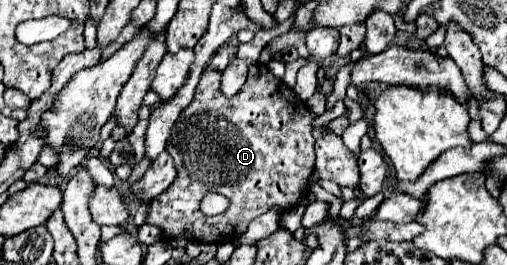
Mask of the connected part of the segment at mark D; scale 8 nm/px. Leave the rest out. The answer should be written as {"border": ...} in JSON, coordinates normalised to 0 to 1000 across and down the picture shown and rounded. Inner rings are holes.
{"border":[[[462,166],[434,174],[434,189],[418,211],[418,234],[402,264],[387,325],[383,377],[355,430],[351,460],[339,483],[339,513],[331,521],[327,558],[343,596],[351,657],[343,694],[296,762],[296,808],[288,830],[292,845],[304,845],[320,868],[323,906],[343,906],[351,891],[363,891],[367,906],[383,906],[394,921],[465,913],[489,868],[489,845],[505,815],[536,785],[548,785],[548,815],[560,815],[560,800],[592,777],[596,755],[607,740],[607,694],[619,657],[619,596],[623,596],[619,521],[615,521],[619,430],[576,347],[576,332],[568,332],[556,302],[548,302],[529,264],[529,249],[513,234],[493,249],[489,302],[465,362],[458,370],[438,362],[430,340],[434,279],[458,234],[462,211],[465,211]],[[406,725],[442,732],[454,755],[450,792],[430,815],[398,808],[394,755]]]}

